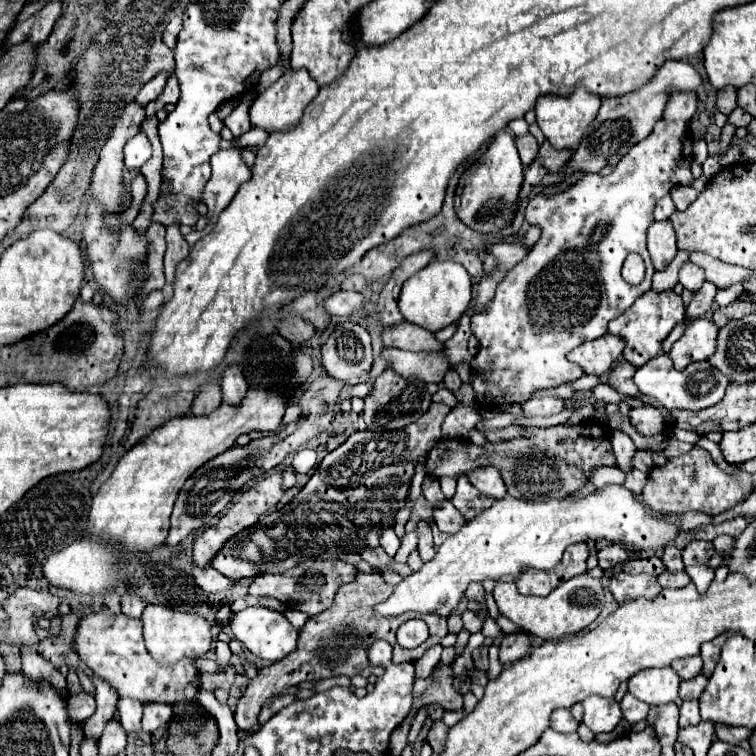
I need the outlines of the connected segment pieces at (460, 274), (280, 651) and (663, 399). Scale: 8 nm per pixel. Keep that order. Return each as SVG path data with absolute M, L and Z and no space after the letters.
M431 260L425 270L413 274L401 290L399 310L407 322L413 322L429 332L439 332L449 324L459 322L471 302L471 276L469 272L451 260Z
M251 606L251 608L245 608L241 612L237 612L231 622L231 632L237 640L243 642L243 646L255 654L257 658L261 660L267 660L267 662L277 662L277 660L283 660L285 656L289 656L295 646L297 646L297 630L287 622L287 618L281 614L281 612L273 612L269 608L263 608L263 606Z
M659 354L647 364L643 364L641 368L637 368L633 380L639 386L641 394L655 398L663 408L667 410L683 408L683 410L693 410L693 412L721 402L725 388L729 386L729 376L717 372L709 362L693 362L685 370L677 372L667 354Z

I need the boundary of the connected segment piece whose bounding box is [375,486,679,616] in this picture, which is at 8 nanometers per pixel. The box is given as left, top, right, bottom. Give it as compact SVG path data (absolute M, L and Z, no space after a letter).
M607 486L585 498L565 498L565 500L517 500L503 498L497 500L489 510L479 514L475 520L467 522L457 534L449 536L435 558L423 568L397 584L395 592L381 604L375 612L381 616L399 616L405 612L437 612L439 616L449 616L457 610L457 604L471 582L483 582L485 578L505 578L513 580L521 574L525 566L549 570L565 552L567 546L607 538L615 544L633 544L641 550L657 550L667 546L679 534L677 526L663 518L649 516L645 504L639 504L625 486Z

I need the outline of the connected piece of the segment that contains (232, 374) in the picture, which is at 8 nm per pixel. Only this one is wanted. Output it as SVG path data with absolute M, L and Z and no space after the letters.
M231 364L225 368L223 380L221 380L221 390L223 390L223 402L227 402L227 404L239 404L241 398L245 396L247 382L237 364Z

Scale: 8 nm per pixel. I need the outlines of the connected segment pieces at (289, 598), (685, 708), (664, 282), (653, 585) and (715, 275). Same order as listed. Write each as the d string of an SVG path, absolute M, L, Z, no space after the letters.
M305 560L297 564L295 568L287 570L285 574L259 574L253 578L249 586L249 596L271 596L283 602L287 608L301 610L307 616L317 616L325 608L333 604L333 598L337 590L343 584L353 582L353 576L357 574L355 566L345 564L341 560Z
M689 700L681 704L681 716L679 716L679 728L687 728L687 726L695 726L701 722L699 716L699 704L697 700Z
M679 250L675 260L669 264L669 268L665 272L655 272L653 274L653 292L663 292L663 290L671 290L677 284L677 274L679 268L687 262L687 254L685 251Z
M615 574L609 580L609 590L615 596L615 600L619 604L629 602L629 600L637 600L637 598L649 598L653 600L655 596L659 596L661 586L657 582L657 576L649 576L649 574Z
M693 252L689 256L691 262L695 262L697 266L701 266L705 270L705 276L709 282L713 282L717 288L727 288L733 284L743 282L747 276L751 276L751 270L745 268L737 268L731 264L725 264L721 260L715 260L709 254L701 254L701 252Z

